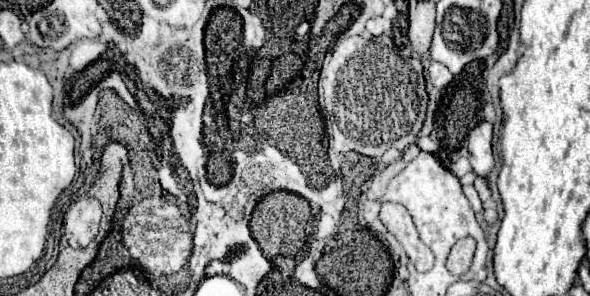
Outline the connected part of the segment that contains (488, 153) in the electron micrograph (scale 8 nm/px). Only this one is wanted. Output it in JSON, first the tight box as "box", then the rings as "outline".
{"box":[467,119,493,179],"outline":[[[481,119],[467,137],[467,149],[471,155],[473,171],[487,179],[489,171],[493,169],[493,151],[491,151],[491,137],[493,137],[493,125],[487,119]]]}

